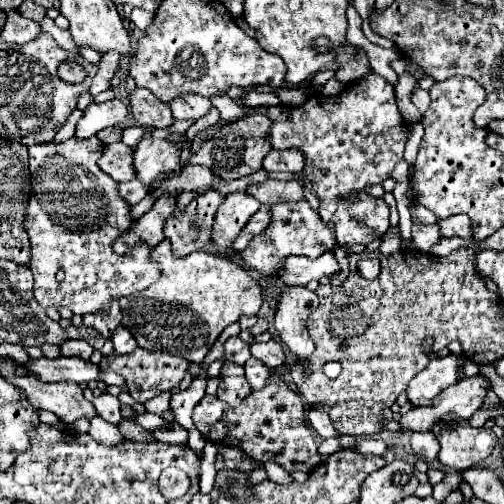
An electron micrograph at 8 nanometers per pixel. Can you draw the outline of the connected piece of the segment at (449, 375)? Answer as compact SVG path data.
M446 355L442 359L432 357L428 367L420 371L416 377L410 379L408 383L408 399L412 405L430 405L436 395L440 395L442 389L450 387L452 383L458 381L458 369L464 363L464 357L458 355Z

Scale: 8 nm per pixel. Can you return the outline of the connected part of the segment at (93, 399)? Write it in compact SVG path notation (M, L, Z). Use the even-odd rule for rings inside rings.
M84 389L84 397L96 407L99 416L104 420L114 425L118 425L121 422L122 416L118 397L108 392L103 392L96 396L90 389Z

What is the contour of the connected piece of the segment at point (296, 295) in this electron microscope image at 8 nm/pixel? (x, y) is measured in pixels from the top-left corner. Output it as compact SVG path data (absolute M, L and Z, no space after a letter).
M286 287L280 295L274 327L294 359L308 359L316 349L308 335L308 315L316 307L318 297L306 287Z

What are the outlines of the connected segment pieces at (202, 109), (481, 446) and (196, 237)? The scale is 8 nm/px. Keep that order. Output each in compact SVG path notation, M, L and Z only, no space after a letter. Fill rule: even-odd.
M186 95L186 97L174 99L170 103L170 109L172 109L174 119L194 119L194 121L198 121L204 115L210 113L212 103L210 103L210 99L200 97L200 95Z
M448 419L434 433L440 443L440 463L456 471L478 465L496 447L496 437L490 429L470 427L464 419Z
M208 191L204 195L196 195L184 209L178 209L170 219L166 219L164 235L170 239L176 257L186 257L196 251L196 243L204 245L210 241L220 201L224 201L222 193Z

